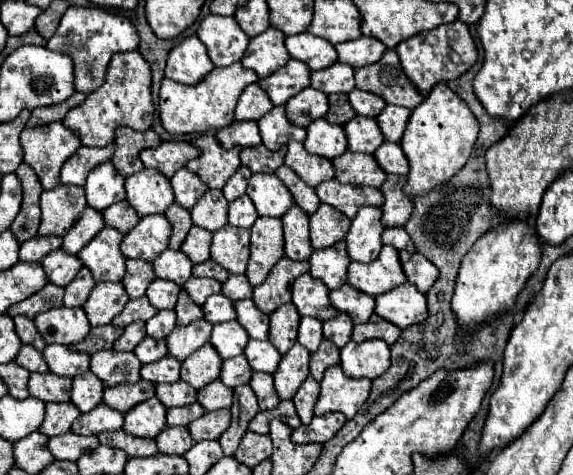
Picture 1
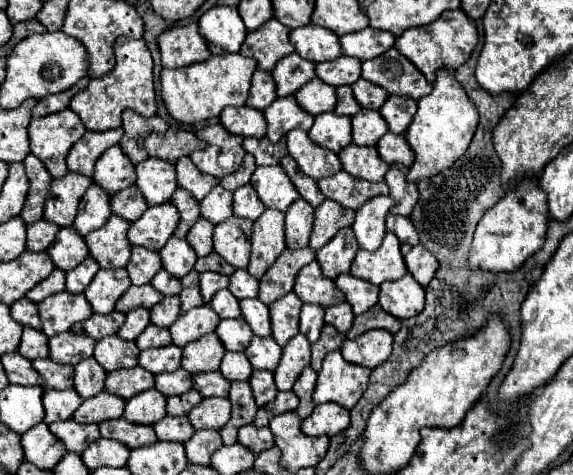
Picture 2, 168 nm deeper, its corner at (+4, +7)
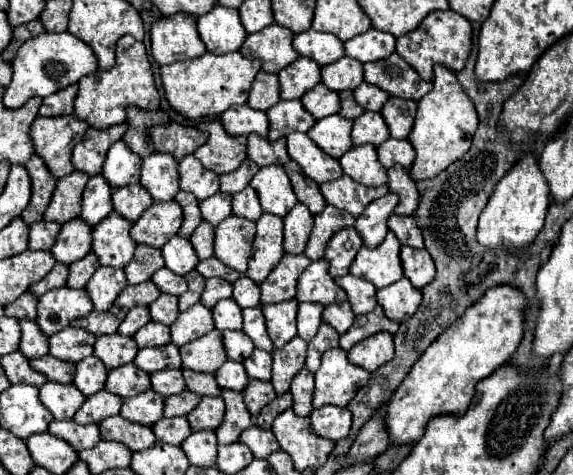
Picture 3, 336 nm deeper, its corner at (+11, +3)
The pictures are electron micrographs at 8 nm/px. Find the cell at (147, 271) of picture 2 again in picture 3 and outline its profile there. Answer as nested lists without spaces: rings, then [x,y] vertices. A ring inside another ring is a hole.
[[[140,244],[140,246],[136,246],[134,260],[130,264],[126,264],[124,274],[128,278],[128,284],[142,284],[142,282],[150,280],[150,276],[162,266],[164,266],[164,258],[160,256],[160,250]]]

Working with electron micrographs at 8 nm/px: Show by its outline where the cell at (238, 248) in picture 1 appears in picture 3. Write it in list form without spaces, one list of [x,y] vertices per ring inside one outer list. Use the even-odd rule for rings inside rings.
[[[228,216],[216,226],[214,256],[228,268],[246,274],[246,264],[252,252],[256,224],[238,216]]]

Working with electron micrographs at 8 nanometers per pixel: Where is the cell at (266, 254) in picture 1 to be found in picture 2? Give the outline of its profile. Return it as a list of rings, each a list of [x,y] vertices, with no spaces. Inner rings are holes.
[[[267,208],[255,220],[251,246],[253,246],[253,252],[251,252],[251,262],[247,270],[255,278],[261,278],[267,272],[267,268],[285,250],[285,214],[281,210]]]

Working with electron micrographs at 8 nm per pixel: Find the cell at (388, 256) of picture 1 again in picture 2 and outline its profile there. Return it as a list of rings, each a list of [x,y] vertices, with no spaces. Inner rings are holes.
[[[391,232],[385,234],[383,244],[375,252],[363,252],[359,250],[351,274],[357,278],[363,278],[371,284],[383,284],[387,280],[399,280],[407,274],[405,260],[401,256],[401,244],[399,238]]]

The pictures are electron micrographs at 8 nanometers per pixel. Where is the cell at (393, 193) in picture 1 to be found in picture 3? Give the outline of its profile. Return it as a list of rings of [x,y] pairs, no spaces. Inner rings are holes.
[[[402,166],[388,168],[388,190],[390,192],[396,192],[400,196],[400,202],[394,208],[396,214],[410,216],[416,210],[418,190],[416,190],[416,184],[410,178],[410,174],[408,174],[406,168],[402,168]]]

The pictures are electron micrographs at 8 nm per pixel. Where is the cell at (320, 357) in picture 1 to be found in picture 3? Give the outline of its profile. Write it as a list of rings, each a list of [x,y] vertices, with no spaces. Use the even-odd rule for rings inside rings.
[[[320,324],[318,334],[312,342],[308,342],[308,356],[306,356],[306,368],[310,372],[316,372],[320,368],[320,358],[328,348],[338,346],[338,332],[330,324]]]

